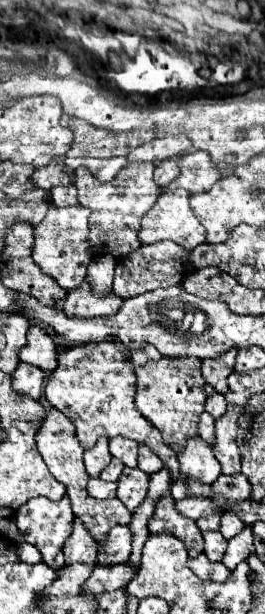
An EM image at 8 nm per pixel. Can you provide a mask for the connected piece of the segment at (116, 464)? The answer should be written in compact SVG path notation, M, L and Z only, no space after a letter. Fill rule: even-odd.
M113 458L111 464L103 470L103 474L101 474L99 478L101 478L101 480L107 480L107 482L117 482L119 476L121 476L121 472L123 472L123 468L125 468L125 464L119 462L117 458Z

